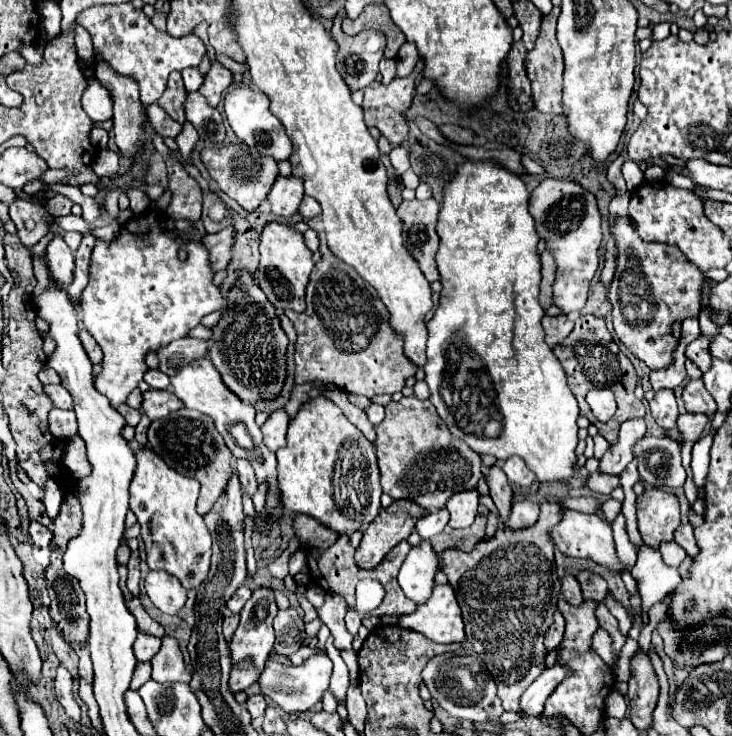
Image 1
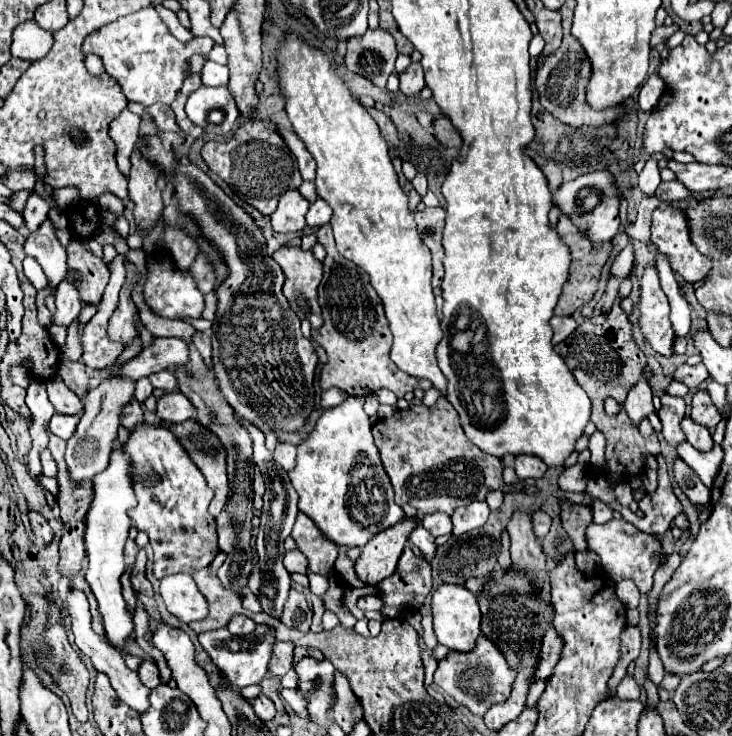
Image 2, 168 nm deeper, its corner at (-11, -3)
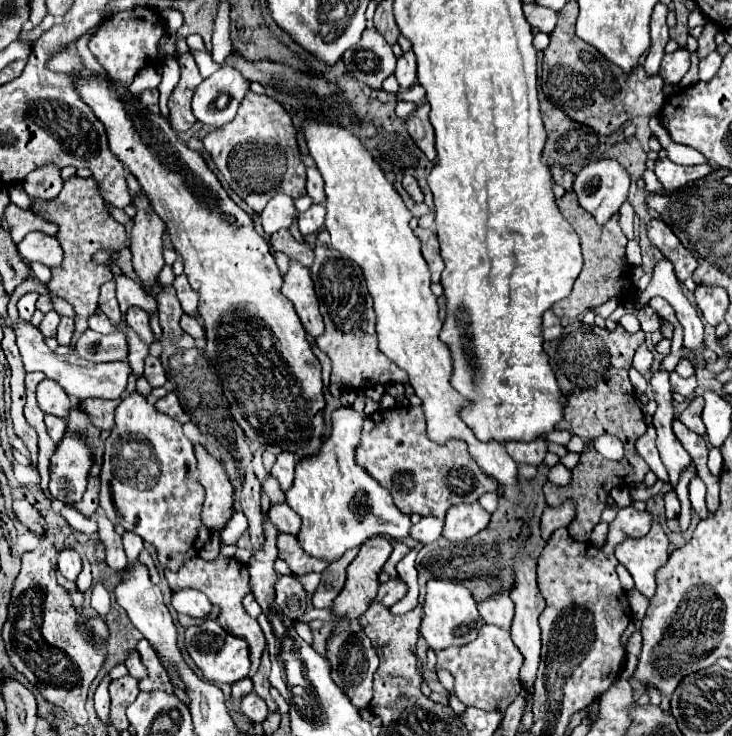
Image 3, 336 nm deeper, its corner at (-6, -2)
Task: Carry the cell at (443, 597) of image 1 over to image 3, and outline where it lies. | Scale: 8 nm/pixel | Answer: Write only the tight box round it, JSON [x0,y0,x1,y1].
[419,579,483,651]

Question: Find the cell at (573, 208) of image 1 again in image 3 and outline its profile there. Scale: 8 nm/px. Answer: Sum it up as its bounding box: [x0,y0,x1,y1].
[573,159,631,223]

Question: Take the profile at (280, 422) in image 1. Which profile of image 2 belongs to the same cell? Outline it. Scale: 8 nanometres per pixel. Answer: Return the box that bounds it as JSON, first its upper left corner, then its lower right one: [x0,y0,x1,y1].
[274,442,296,470]

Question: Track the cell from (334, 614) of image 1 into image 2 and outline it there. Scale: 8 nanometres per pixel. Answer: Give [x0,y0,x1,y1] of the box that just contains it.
[356,594,382,612]

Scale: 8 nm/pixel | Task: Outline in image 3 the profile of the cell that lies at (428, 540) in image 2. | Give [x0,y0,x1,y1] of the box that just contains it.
[285,407,411,561]

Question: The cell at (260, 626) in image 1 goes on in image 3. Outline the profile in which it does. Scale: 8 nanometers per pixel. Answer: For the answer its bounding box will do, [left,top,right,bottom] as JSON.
[185,621,249,683]

